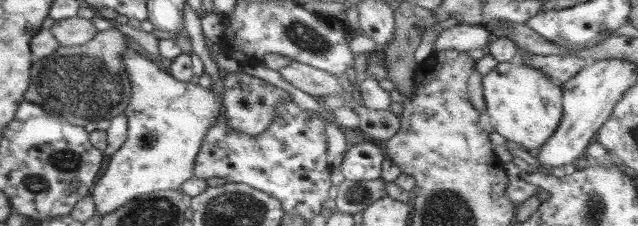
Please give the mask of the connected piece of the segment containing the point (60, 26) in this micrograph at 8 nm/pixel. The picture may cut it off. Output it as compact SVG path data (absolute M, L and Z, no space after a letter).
M79 16L56 20L50 31L58 45L64 47L84 45L98 33L91 20Z

